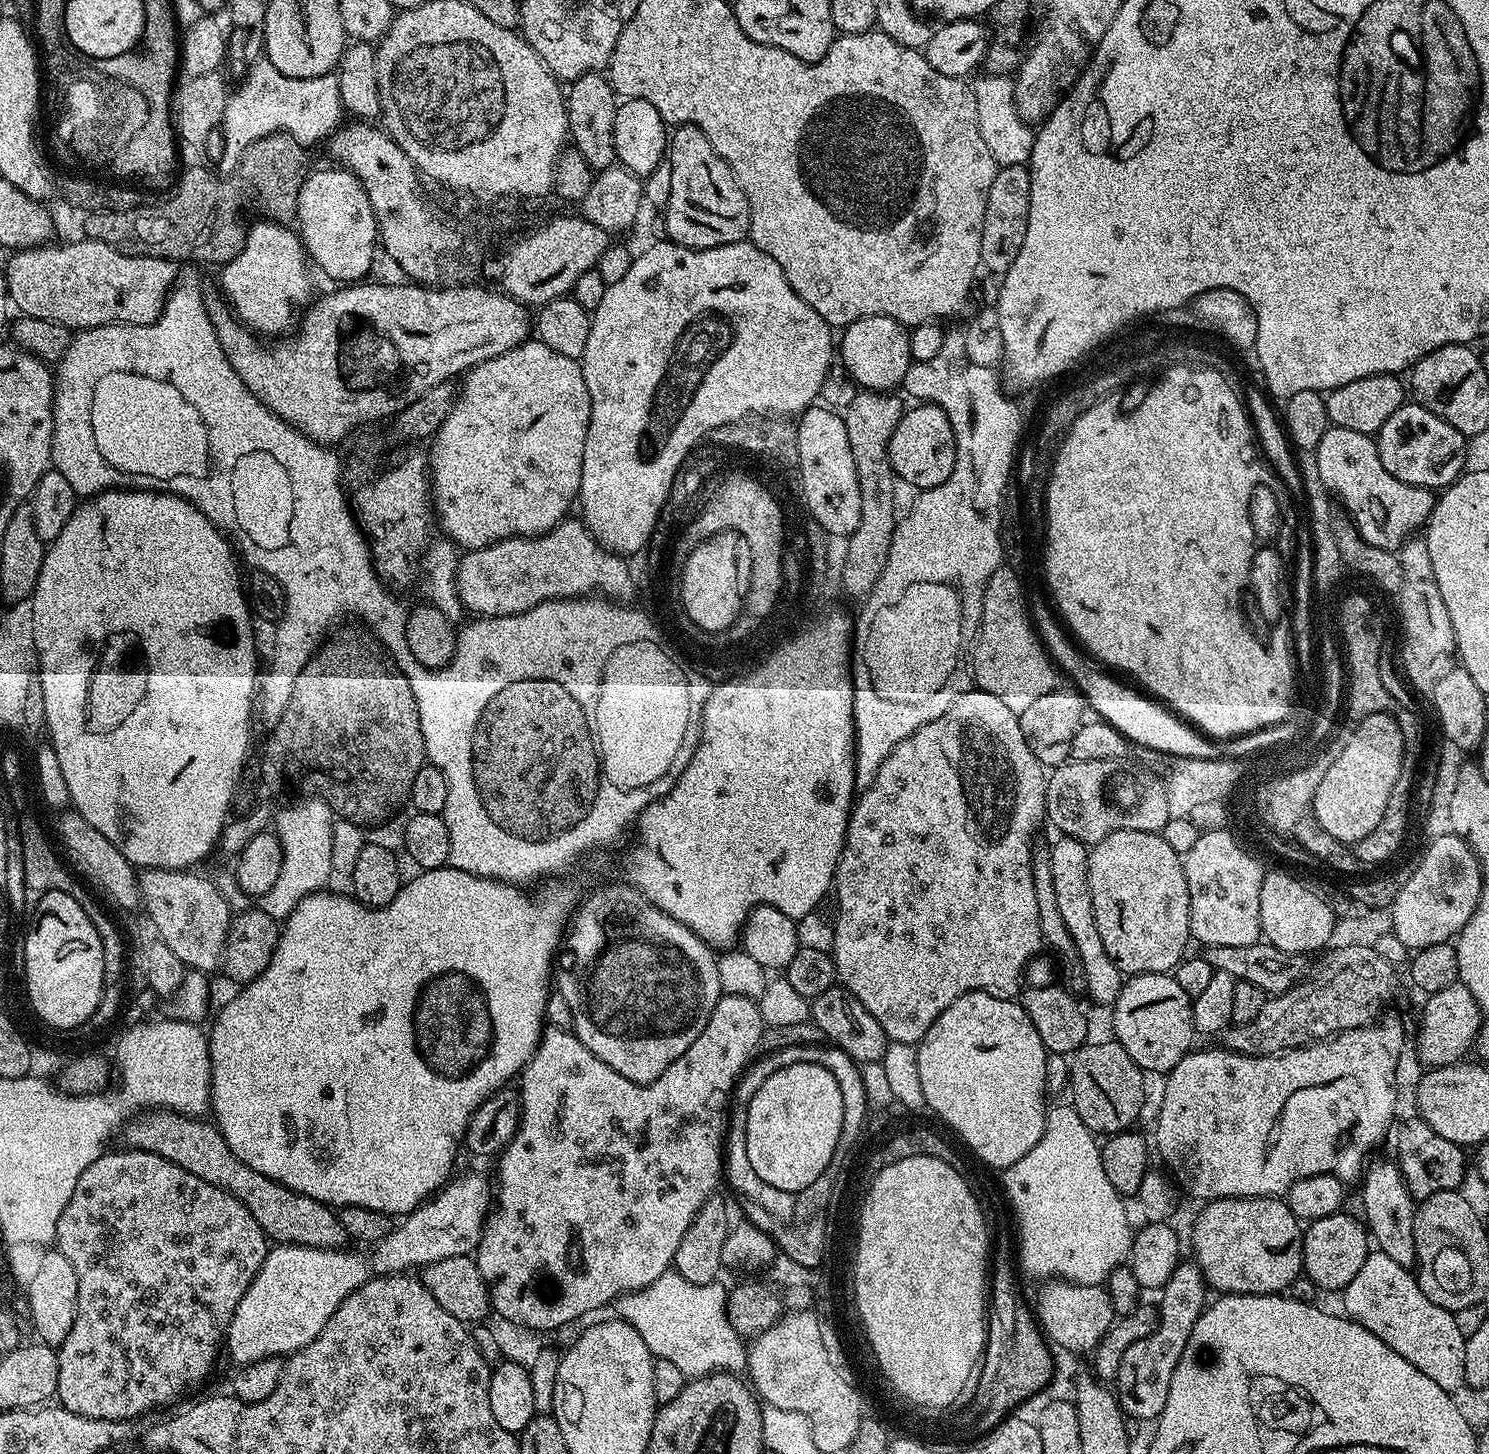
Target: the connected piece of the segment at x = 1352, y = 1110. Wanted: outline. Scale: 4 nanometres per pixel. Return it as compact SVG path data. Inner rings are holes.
M1385 1015L1383 1018L1377 1019L1375 1022L1368 1024L1365 1028L1355 1028L1354 1030L1346 1030L1339 1032L1336 1036L1329 1036L1327 1040L1318 1040L1315 1044L1305 1044L1303 1048L1294 1048L1291 1052L1281 1052L1278 1056L1243 1056L1237 1052L1228 1051L1227 1047L1220 1046L1220 1048L1208 1048L1205 1052L1196 1052L1197 1050L1189 1050L1188 1053L1180 1060L1172 1069L1166 1073L1168 1080L1164 1084L1164 1101L1160 1104L1160 1113L1156 1116L1156 1144L1154 1140L1154 1148L1160 1151L1160 1156L1164 1159L1163 1167L1174 1177L1175 1183L1186 1193L1189 1192L1194 1199L1199 1202L1207 1202L1209 1200L1223 1200L1225 1196L1275 1196L1277 1198L1283 1197L1288 1189L1294 1186L1294 1182L1298 1182L1302 1178L1310 1178L1317 1176L1320 1172L1329 1172L1331 1176L1337 1176L1340 1180L1351 1182L1351 1180L1359 1181L1366 1171L1366 1165L1369 1163L1372 1151L1379 1146L1384 1140L1384 1135L1393 1127L1392 1120L1396 1116L1395 1100L1396 1100L1396 1086L1395 1086L1395 1070L1398 1065L1398 1058L1406 1050L1404 1044L1404 1024L1396 1016Z

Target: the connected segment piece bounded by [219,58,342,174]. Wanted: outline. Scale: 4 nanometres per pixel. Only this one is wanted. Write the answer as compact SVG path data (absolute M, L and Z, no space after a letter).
M261 58L251 65L243 76L244 81L237 88L235 85L226 102L222 125L224 153L220 156L221 173L235 172L244 151L270 134L288 132L298 143L311 146L320 139L323 141L341 123L342 105L335 74L301 80L286 78L286 74L274 70L270 61Z

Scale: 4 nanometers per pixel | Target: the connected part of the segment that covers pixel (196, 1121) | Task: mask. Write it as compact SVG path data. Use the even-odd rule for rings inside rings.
M165 1108L137 1112L122 1129L122 1137L129 1149L138 1152L153 1152L174 1166L182 1166L194 1178L202 1178L202 1182L210 1182L210 1186L218 1186L218 1190L226 1190L258 1222L269 1241L276 1244L301 1244L311 1248L338 1248L345 1243L339 1215L329 1205L318 1202L301 1192L295 1192L272 1180L269 1176L258 1174L230 1146L226 1146L226 1138L222 1138L215 1123L204 1118L183 1116L177 1112L168 1112Z

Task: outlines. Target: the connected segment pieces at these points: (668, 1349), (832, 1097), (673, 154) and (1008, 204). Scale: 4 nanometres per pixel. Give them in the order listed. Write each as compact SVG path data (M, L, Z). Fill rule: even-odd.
M669 1270L662 1274L662 1278L650 1282L650 1286L646 1286L641 1292L626 1292L623 1296L619 1296L614 1301L615 1315L630 1326L634 1326L638 1334L642 1334L642 1342L646 1342L655 1359L674 1362L674 1366L682 1370L685 1378L709 1376L711 1372L740 1374L748 1367L748 1350L745 1341L728 1321L728 1293L729 1289L723 1288L720 1282L711 1284L686 1282L682 1274Z
M816 1064L786 1066L750 1098L746 1151L755 1173L778 1190L799 1194L830 1166L842 1130L842 1095L830 1070Z
M693 124L673 127L666 158L670 162L670 198L662 210L664 235L687 248L741 243L750 232L750 210L732 168L710 146L710 138Z
M1023 164L997 167L996 177L986 198L986 218L982 222L982 250L980 263L983 271L1003 274L1014 266L1018 250L1026 238L1026 226L1030 222L1030 174Z

